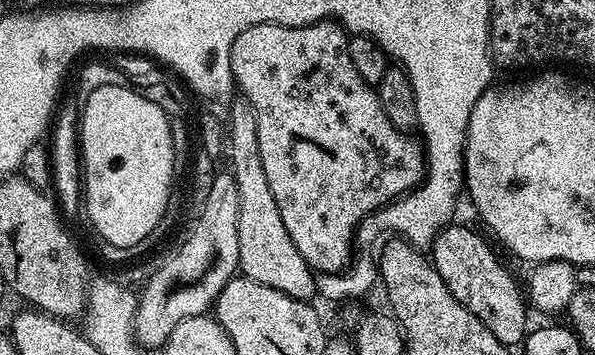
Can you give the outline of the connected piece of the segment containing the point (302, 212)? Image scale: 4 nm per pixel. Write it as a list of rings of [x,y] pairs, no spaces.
[[[322,21],[302,27],[260,23],[248,27],[237,35],[229,58],[236,90],[255,109],[259,127],[259,157],[263,157],[263,170],[267,173],[267,185],[271,185],[271,193],[275,193],[275,205],[279,205],[279,217],[283,217],[283,225],[287,225],[287,233],[291,233],[291,241],[295,241],[295,249],[299,249],[303,261],[307,261],[307,265],[312,267],[314,272],[323,275],[335,275],[344,272],[350,266],[357,226],[363,221],[363,217],[372,215],[380,207],[392,203],[405,192],[412,191],[425,177],[425,152],[422,144],[412,134],[395,129],[395,125],[387,121],[387,113],[383,113],[383,105],[379,101],[376,90],[365,83],[363,77],[359,77],[355,65],[351,65],[349,41],[350,36],[345,28],[336,21]]]

